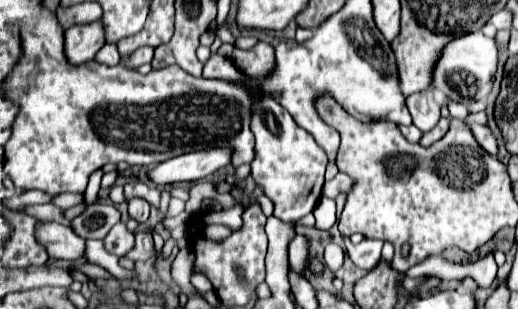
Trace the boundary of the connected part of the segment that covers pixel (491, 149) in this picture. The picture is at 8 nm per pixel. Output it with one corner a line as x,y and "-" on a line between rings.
471,124
471,130
473,130
477,142
481,144
481,148
483,148
485,152
497,156
499,144
497,144
497,138
493,136
493,132
489,130
489,126
485,126
485,124

